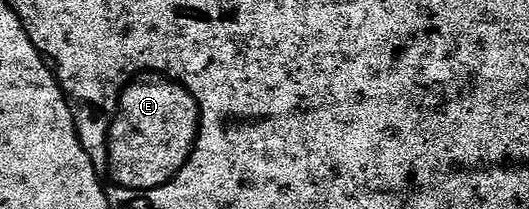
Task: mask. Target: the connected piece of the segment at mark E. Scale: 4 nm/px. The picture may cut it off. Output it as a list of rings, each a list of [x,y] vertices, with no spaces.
[[[159,75],[131,81],[109,129],[106,164],[113,183],[118,188],[149,192],[173,180],[193,153],[199,125],[197,100],[177,82]]]

